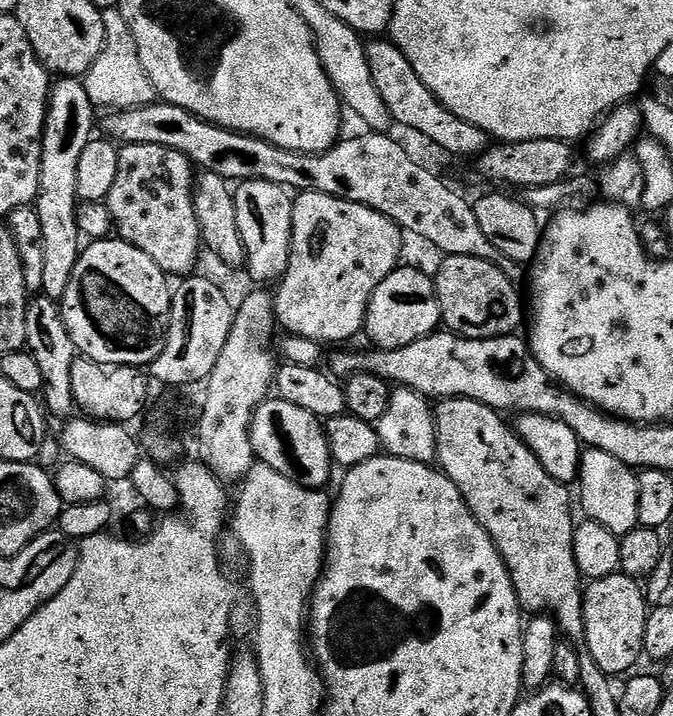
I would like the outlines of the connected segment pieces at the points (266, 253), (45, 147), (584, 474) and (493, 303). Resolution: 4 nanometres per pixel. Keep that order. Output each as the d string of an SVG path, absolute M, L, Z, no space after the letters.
M261 180L243 181L235 189L236 209L238 210L238 234L242 234L244 247L244 268L256 286L272 286L284 279L292 245L292 201L289 189L279 188L274 182Z
M60 78L51 85L48 109L42 134L42 170L38 178L38 194L34 205L42 224L43 239L43 295L61 301L70 286L74 266L82 251L82 237L78 230L76 210L81 203L78 192L78 162L88 143L94 139L92 127L97 127L97 109L86 94L83 79Z
M587 449L580 457L578 504L584 507L587 519L606 526L615 536L625 536L638 527L638 475L606 450Z
M444 256L441 261L434 279L440 318L447 331L468 340L496 340L510 335L523 320L525 323L526 304L520 301L521 289L498 266L473 256Z

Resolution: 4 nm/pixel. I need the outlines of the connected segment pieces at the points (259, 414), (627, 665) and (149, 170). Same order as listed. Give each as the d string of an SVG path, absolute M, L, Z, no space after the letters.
M269 398L259 404L252 413L250 442L259 463L270 466L303 488L323 489L334 471L330 446L320 417L285 400Z
M617 574L593 580L584 588L584 644L609 678L623 677L644 656L650 605L641 581Z
M149 144L123 145L119 149L117 178L114 181L114 186L110 189L106 203L112 215L112 223L115 231L118 233L119 239L125 240L128 244L132 244L138 250L142 250L142 254L150 254L153 262L169 277L184 278L197 271L196 263L200 260L200 252L202 253L202 241L200 238L198 214L196 213L196 198L194 195L194 165L192 161L186 158L186 154L182 154L178 150L170 150L166 146L150 146Z

